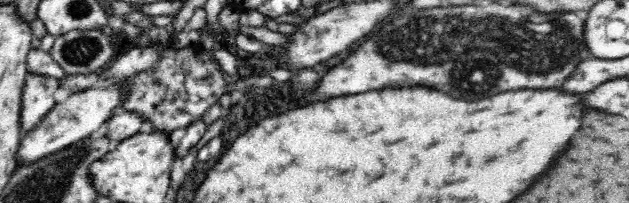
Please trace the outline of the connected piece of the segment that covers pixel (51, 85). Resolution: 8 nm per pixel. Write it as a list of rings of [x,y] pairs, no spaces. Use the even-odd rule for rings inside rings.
[[[28,72],[23,84],[20,112],[23,134],[36,128],[56,105],[54,95],[60,90],[59,84],[60,82],[51,76]]]

